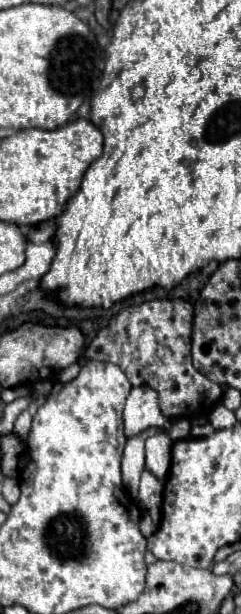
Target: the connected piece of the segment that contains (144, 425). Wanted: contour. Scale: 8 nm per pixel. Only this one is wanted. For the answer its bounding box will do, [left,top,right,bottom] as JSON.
[124,385,172,439]

